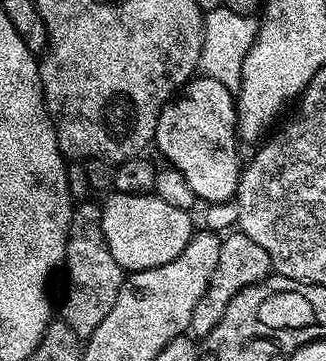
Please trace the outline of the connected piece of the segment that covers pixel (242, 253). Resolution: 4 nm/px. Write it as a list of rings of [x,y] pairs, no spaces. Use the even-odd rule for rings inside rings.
[[[239,230],[230,231],[219,246],[219,262],[215,266],[215,274],[211,274],[211,282],[207,290],[203,290],[203,298],[199,298],[199,303],[195,306],[195,314],[191,314],[189,332],[197,338],[211,334],[211,330],[219,326],[219,318],[223,318],[227,306],[231,306],[231,298],[235,298],[239,290],[266,280],[271,275],[272,267],[273,263],[267,250],[263,250],[259,242],[247,238],[247,234]]]

